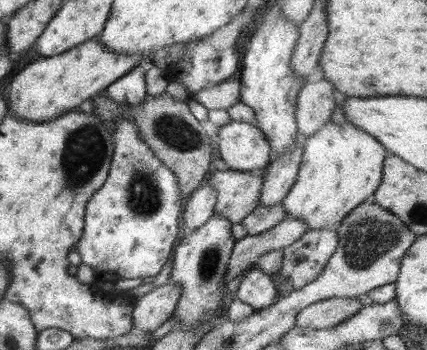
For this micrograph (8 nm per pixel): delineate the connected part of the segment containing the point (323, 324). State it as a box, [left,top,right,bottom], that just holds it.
[296,297,363,330]

